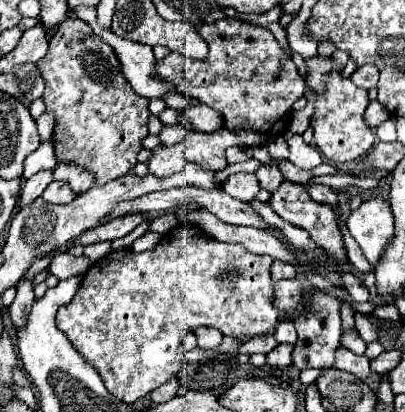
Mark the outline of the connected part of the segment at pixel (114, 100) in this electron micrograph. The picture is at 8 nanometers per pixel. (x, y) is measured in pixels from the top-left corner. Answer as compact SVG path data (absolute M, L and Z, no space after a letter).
M67 18L49 40L49 52L37 62L45 80L47 112L57 116L53 144L59 164L77 164L97 176L97 184L125 176L137 164L141 140L149 134L149 100L135 94L119 72L115 52L83 20Z

